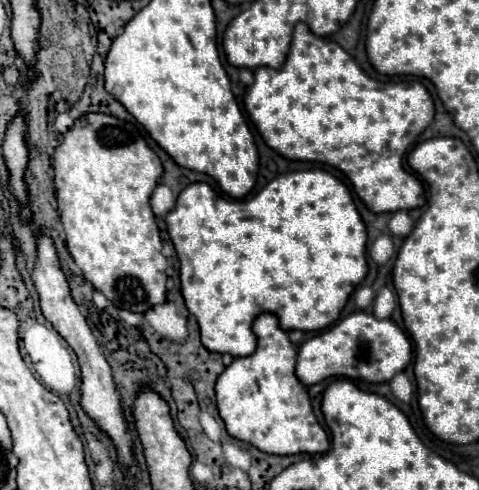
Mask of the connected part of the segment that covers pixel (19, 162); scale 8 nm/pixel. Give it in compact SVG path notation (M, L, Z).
M18 115L8 131L6 131L6 139L4 139L4 159L10 171L10 191L14 193L14 197L18 197L18 201L24 205L22 211L22 219L28 221L30 211L26 209L26 185L24 185L24 171L26 171L26 163L28 163L28 147L26 147L26 139L24 139L24 131L26 131L26 123L24 117Z

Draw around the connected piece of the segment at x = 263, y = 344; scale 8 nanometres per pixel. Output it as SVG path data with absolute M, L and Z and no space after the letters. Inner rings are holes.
M272 313L258 315L252 327L258 335L258 347L248 357L236 357L230 367L226 367L218 381L216 381L216 403L220 417L226 423L226 429L232 437L246 441L260 451L274 453L274 455L296 455L296 453L324 453L330 449L330 439L324 427L318 423L310 395L306 385L300 383L296 377L294 365L296 365L296 345L290 341L288 331L284 331Z

